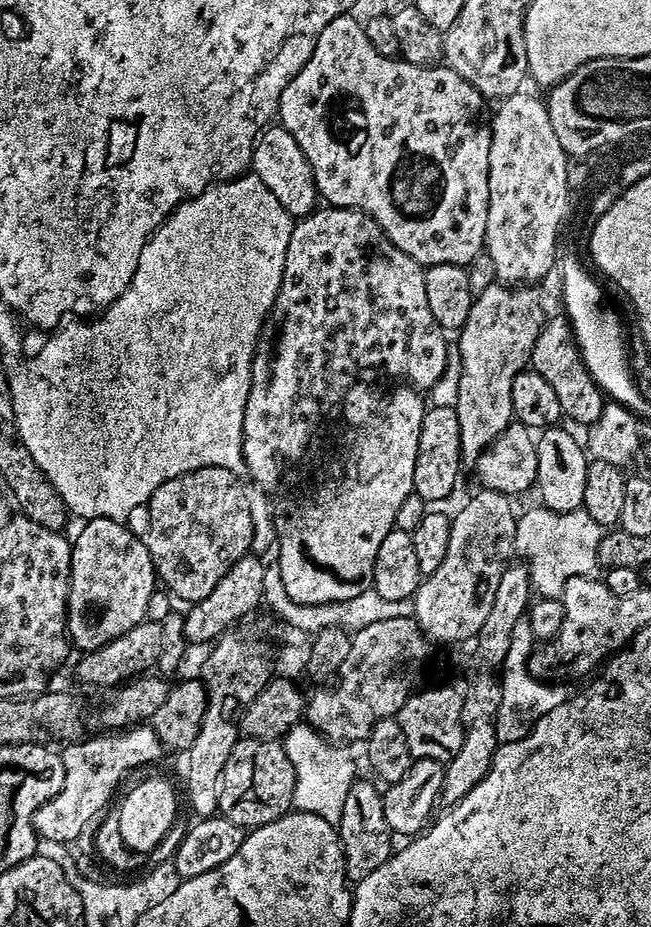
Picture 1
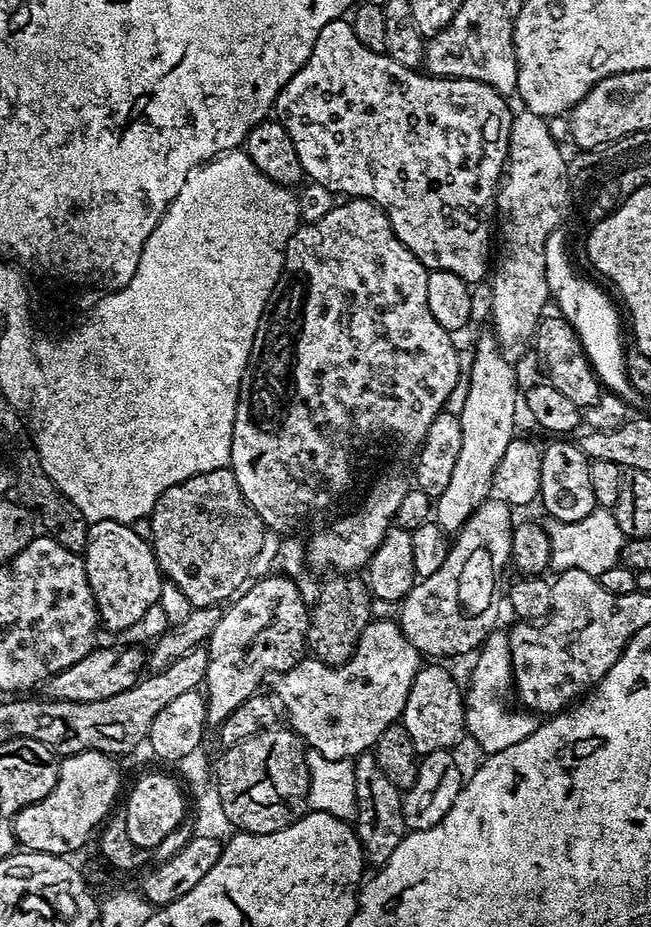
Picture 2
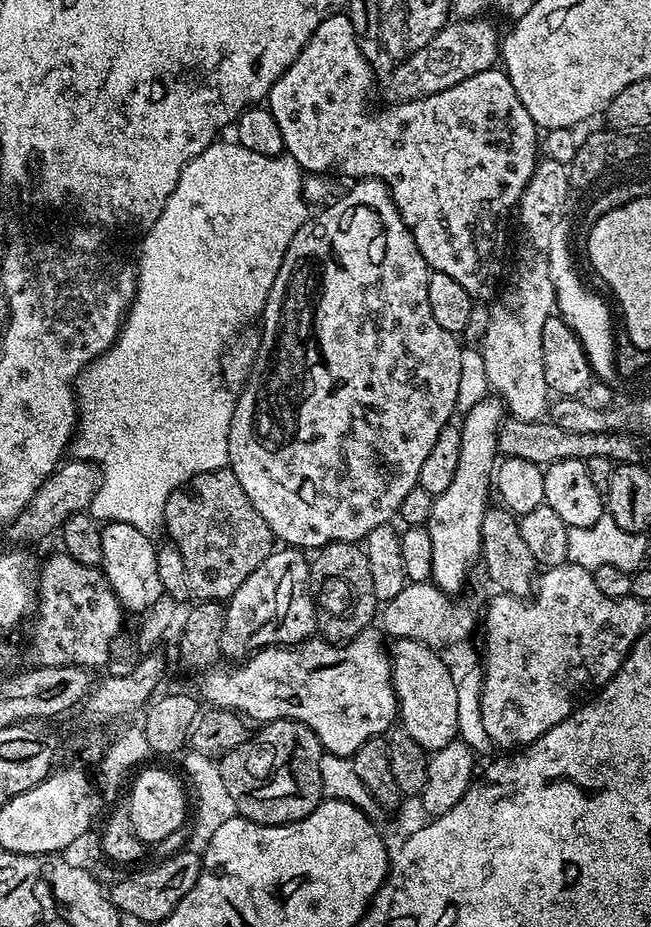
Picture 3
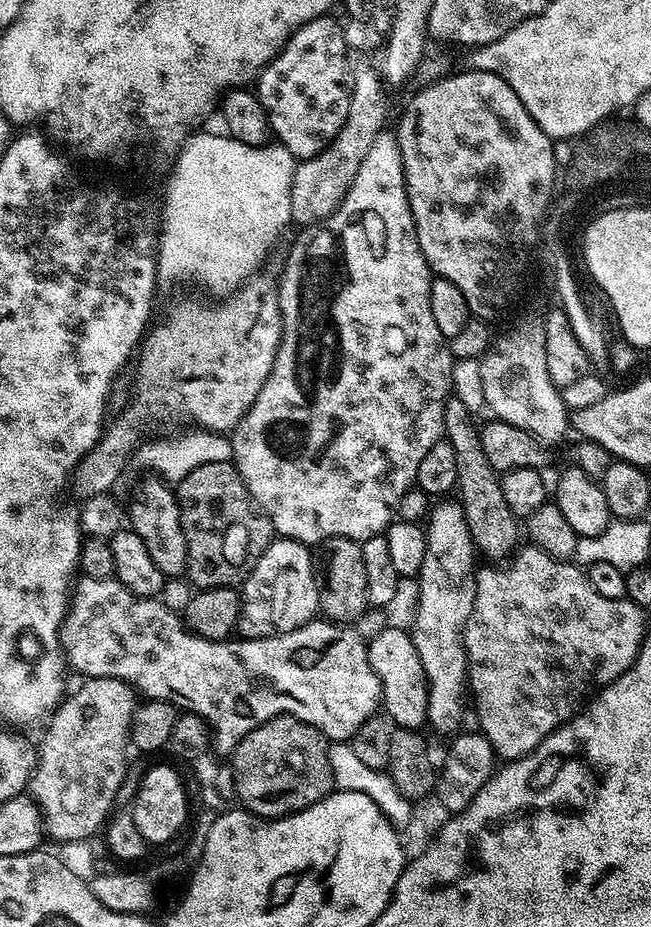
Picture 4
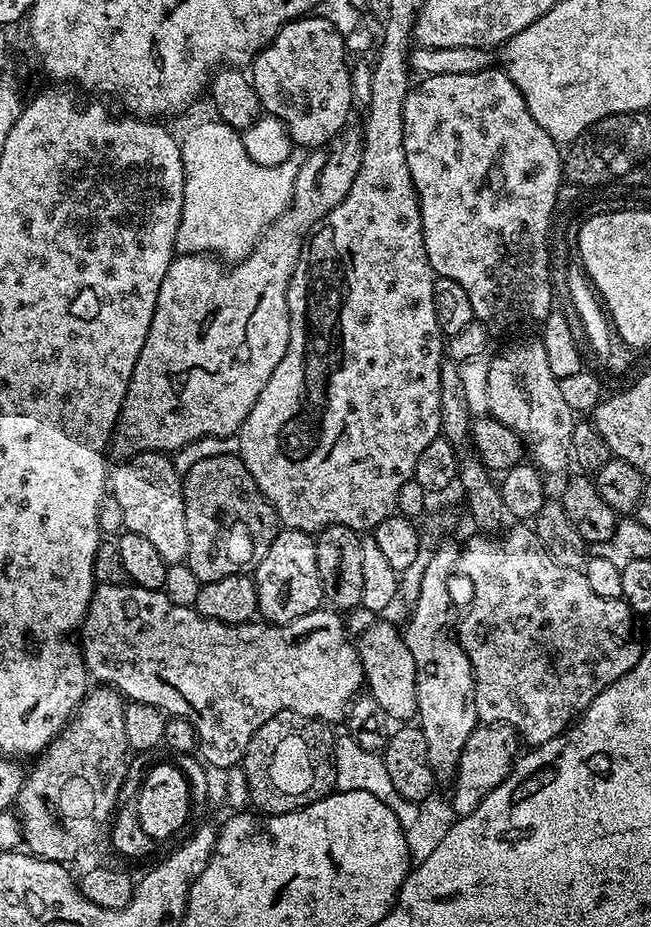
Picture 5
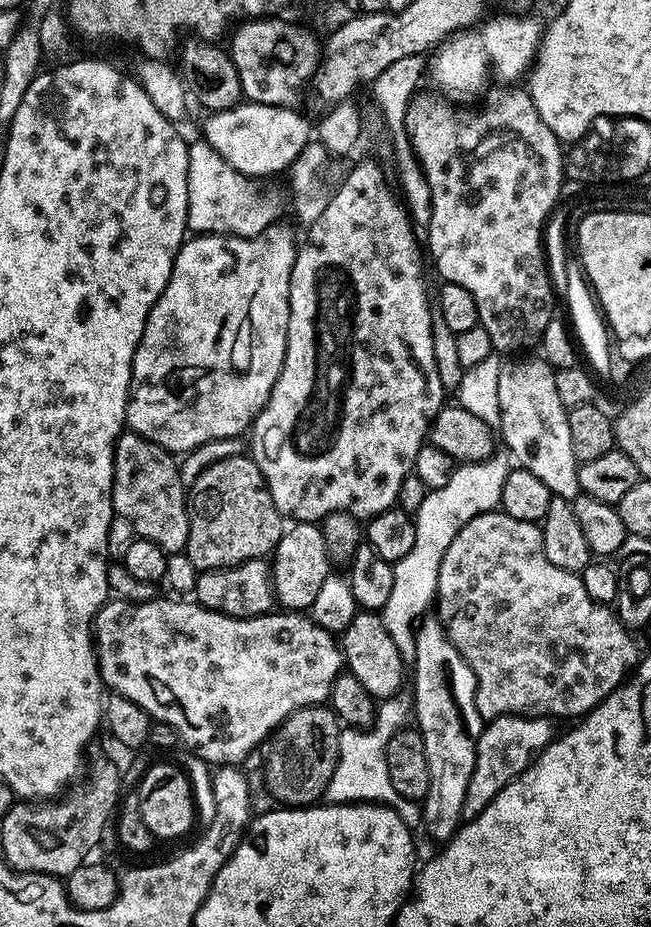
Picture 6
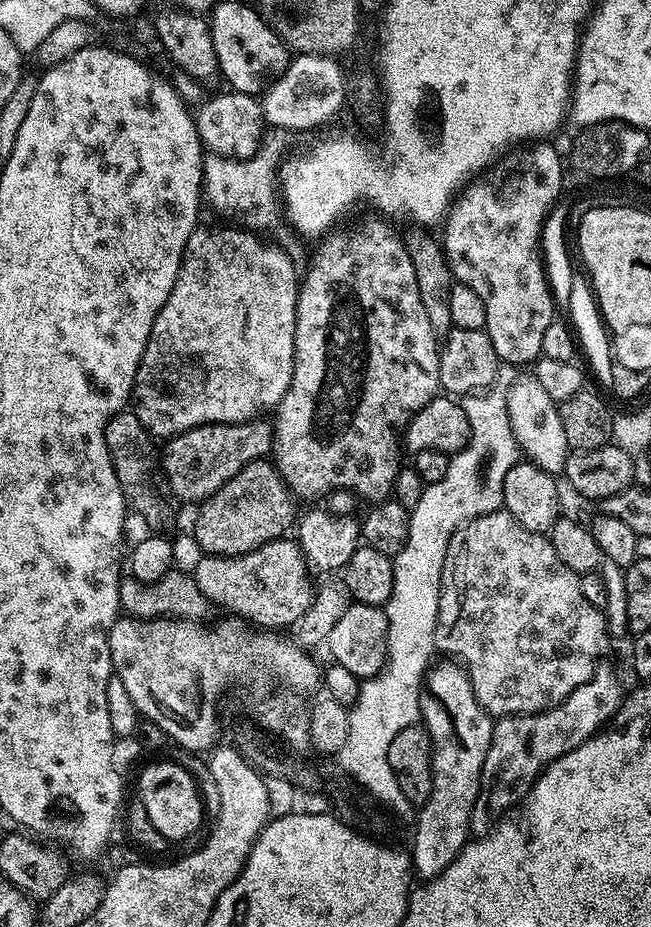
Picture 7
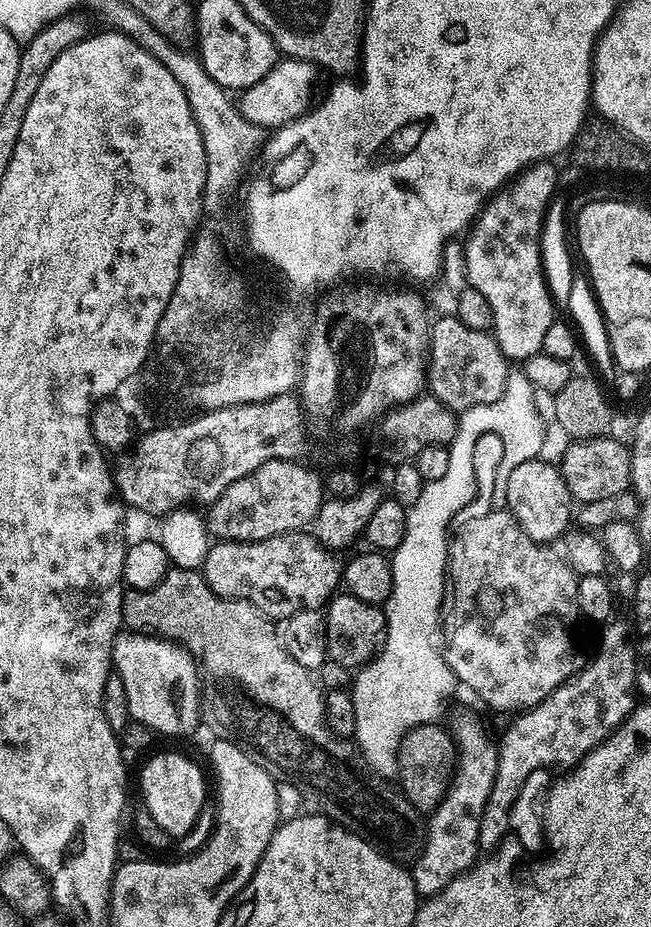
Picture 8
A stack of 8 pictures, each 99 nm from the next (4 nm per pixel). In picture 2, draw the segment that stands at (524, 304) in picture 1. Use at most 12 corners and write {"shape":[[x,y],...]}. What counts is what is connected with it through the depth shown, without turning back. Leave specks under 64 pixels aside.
{"shape":[[480,336],[462,447],[434,519],[455,534],[493,495],[517,435],[516,372]]}

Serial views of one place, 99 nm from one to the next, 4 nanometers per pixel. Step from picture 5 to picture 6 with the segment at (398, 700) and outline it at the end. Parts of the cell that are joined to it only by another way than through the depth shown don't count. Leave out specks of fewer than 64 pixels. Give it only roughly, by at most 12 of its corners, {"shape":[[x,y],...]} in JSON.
{"shape":[[357,611],[338,643],[347,671],[383,702],[406,684],[379,611]]}

